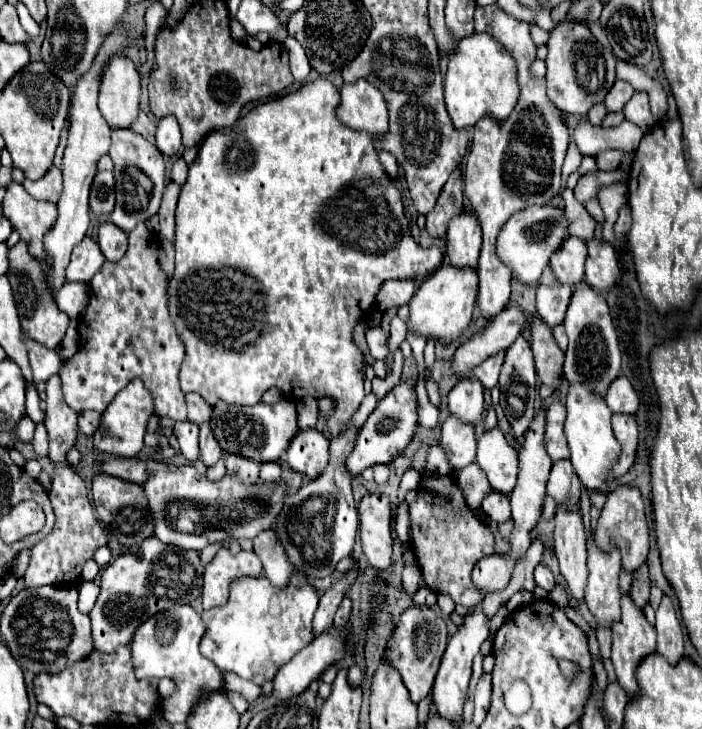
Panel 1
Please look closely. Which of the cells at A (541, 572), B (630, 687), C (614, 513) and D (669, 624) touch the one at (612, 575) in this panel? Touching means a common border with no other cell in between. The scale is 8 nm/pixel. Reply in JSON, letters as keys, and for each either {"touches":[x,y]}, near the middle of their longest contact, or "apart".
{"A":"apart","B":{"touches":[620,612]},"C":{"touches":[620,556]},"D":"apart"}

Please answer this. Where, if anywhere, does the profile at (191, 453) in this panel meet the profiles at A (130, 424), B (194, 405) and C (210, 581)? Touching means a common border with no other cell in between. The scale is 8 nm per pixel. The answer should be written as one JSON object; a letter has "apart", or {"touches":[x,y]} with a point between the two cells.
{"A":"apart","B":{"touches":[192,421]},"C":"apart"}

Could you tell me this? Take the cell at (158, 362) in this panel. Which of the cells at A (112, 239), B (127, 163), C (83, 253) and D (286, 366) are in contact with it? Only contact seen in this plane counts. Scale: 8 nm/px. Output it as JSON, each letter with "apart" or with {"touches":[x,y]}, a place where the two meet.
{"A":{"touches":[124,253]},"B":{"touches":[136,225]},"C":{"touches":[96,271]},"D":{"touches":[178,336]}}

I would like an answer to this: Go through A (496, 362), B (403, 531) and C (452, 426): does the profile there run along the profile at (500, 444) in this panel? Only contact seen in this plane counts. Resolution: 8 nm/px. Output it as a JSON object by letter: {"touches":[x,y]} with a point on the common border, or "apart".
{"A":"apart","B":"apart","C":{"touches":[476,450]}}

